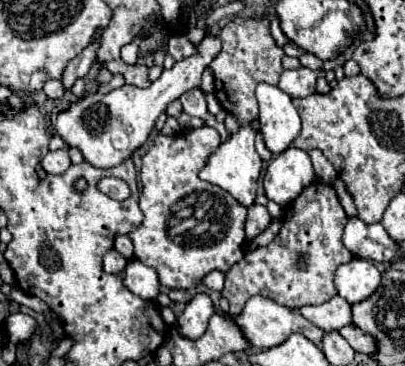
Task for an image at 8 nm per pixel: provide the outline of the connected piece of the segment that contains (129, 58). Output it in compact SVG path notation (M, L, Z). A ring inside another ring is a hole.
M137 37L133 43L129 43L129 45L125 45L125 47L121 49L121 59L123 59L127 65L135 65L135 63L137 63L139 43L141 43L141 37Z

